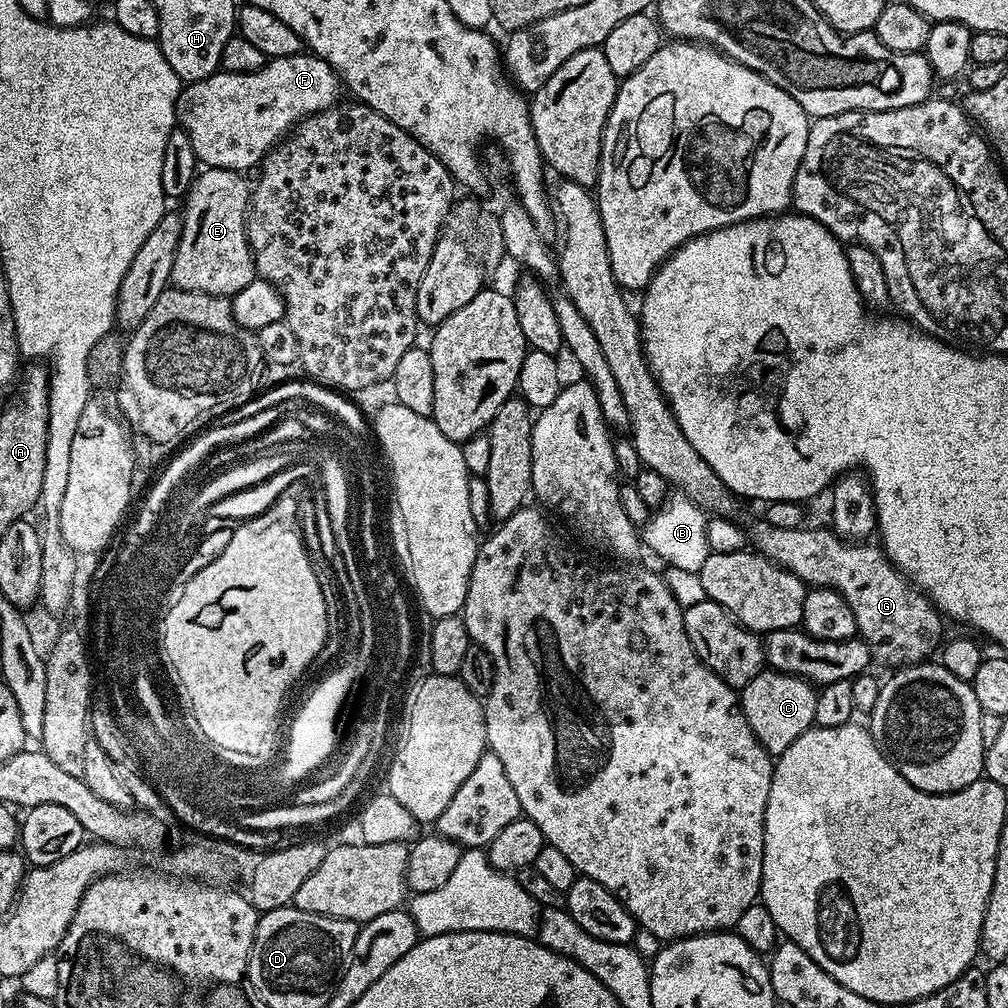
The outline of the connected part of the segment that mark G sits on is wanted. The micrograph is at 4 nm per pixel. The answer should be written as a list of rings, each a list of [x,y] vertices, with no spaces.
[[[757,518],[752,525],[747,525],[747,539],[751,547],[768,560],[785,568],[790,574],[803,580],[805,585],[818,588],[835,588],[842,598],[846,598],[846,606],[854,610],[854,622],[859,639],[870,650],[873,661],[878,665],[892,664],[891,666],[907,666],[918,664],[929,659],[928,656],[937,651],[940,640],[940,623],[942,617],[927,596],[903,576],[884,555],[884,549],[872,542],[849,542],[840,539],[831,527],[783,528],[774,526],[770,521]]]

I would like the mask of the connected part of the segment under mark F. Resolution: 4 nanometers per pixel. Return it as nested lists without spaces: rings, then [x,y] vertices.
[[[301,54],[290,58],[269,59],[264,67],[253,72],[217,70],[212,76],[185,83],[178,94],[176,123],[186,138],[190,138],[190,146],[194,146],[197,161],[204,168],[225,168],[244,174],[247,168],[255,169],[306,117],[337,103],[341,99],[340,92],[340,77],[320,56]]]

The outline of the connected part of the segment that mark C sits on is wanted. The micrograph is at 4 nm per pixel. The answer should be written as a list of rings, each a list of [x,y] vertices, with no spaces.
[[[765,670],[756,675],[746,687],[739,689],[740,705],[754,730],[754,738],[768,751],[769,756],[781,756],[797,738],[802,738],[808,728],[815,725],[814,702],[817,689],[808,680],[794,674]]]

